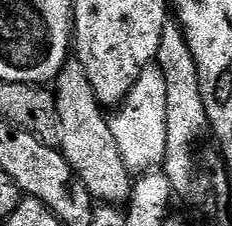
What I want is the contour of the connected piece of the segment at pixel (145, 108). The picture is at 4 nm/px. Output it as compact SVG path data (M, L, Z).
M156 63L141 72L135 87L131 87L114 113L117 114L109 117L111 135L115 135L115 147L119 147L119 155L123 155L123 163L129 168L130 174L140 175L156 170L164 162L167 151L167 82L163 80L163 71Z

